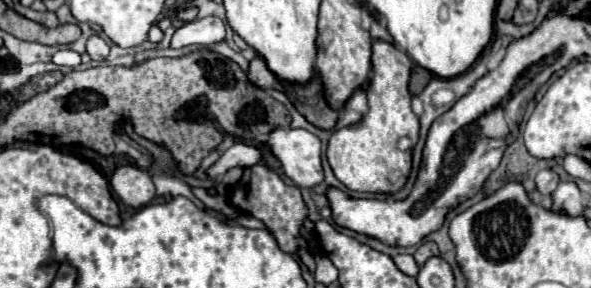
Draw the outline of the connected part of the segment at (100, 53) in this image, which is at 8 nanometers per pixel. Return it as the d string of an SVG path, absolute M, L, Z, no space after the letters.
M91 36L87 40L87 54L91 56L91 60L103 62L109 56L109 44L99 36Z

